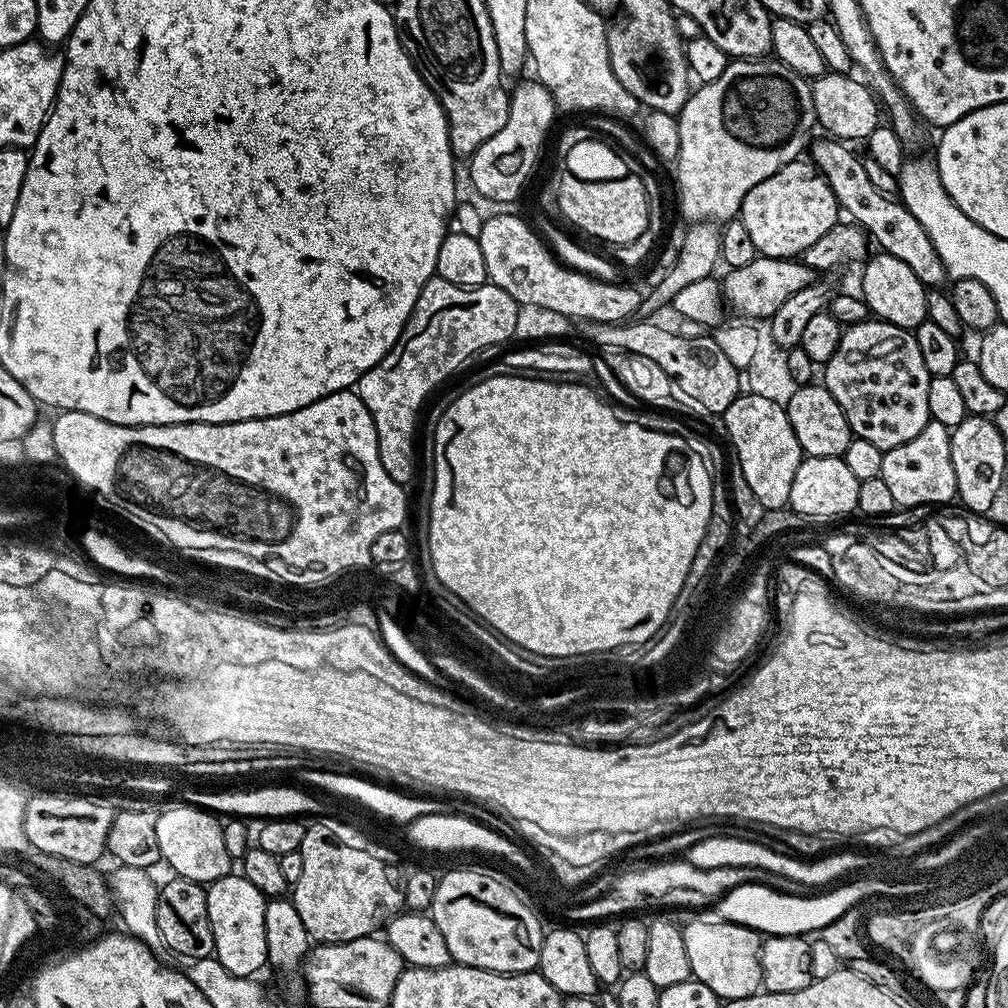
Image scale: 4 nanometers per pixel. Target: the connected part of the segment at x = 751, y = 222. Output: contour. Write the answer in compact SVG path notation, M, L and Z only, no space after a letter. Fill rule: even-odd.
M797 158L779 168L774 174L770 174L770 178L758 182L758 186L754 186L750 194L746 194L744 205L738 213L738 220L746 228L746 233L759 255L796 258L808 247L814 246L828 230L838 223L836 212L838 213L838 205L834 194L823 176L820 175L820 171L816 169L815 164L807 159Z

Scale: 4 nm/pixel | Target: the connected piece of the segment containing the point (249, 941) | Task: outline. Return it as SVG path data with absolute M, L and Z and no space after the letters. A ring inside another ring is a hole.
M229 874L207 885L206 914L210 914L210 930L214 934L214 957L232 976L255 977L260 967L268 964L266 950L266 906L264 891L242 874Z

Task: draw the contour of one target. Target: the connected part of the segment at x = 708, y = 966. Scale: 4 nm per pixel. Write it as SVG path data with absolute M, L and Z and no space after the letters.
M692 920L683 925L686 955L690 958L693 977L710 986L710 990L714 990L714 994L724 1002L753 996L762 988L761 933L741 924L715 923Z

